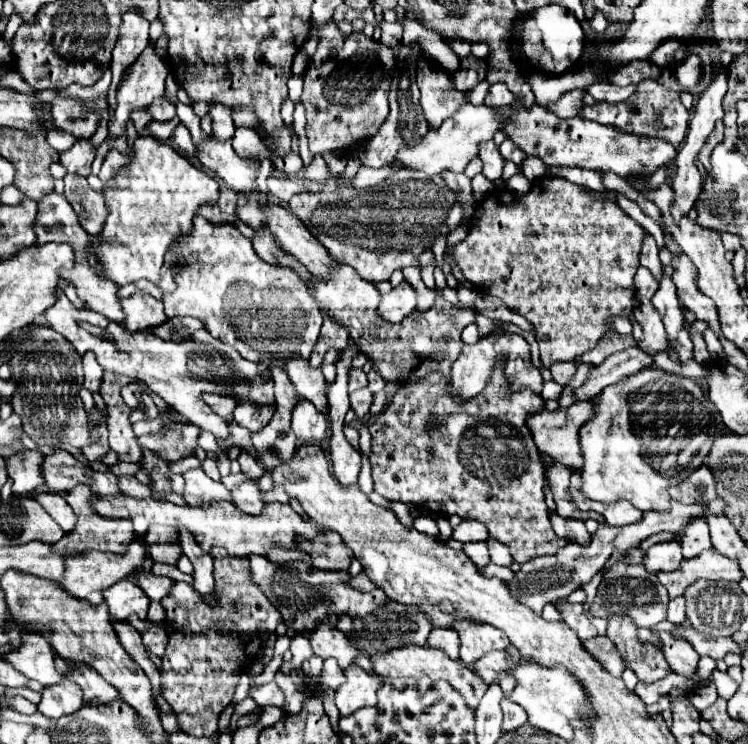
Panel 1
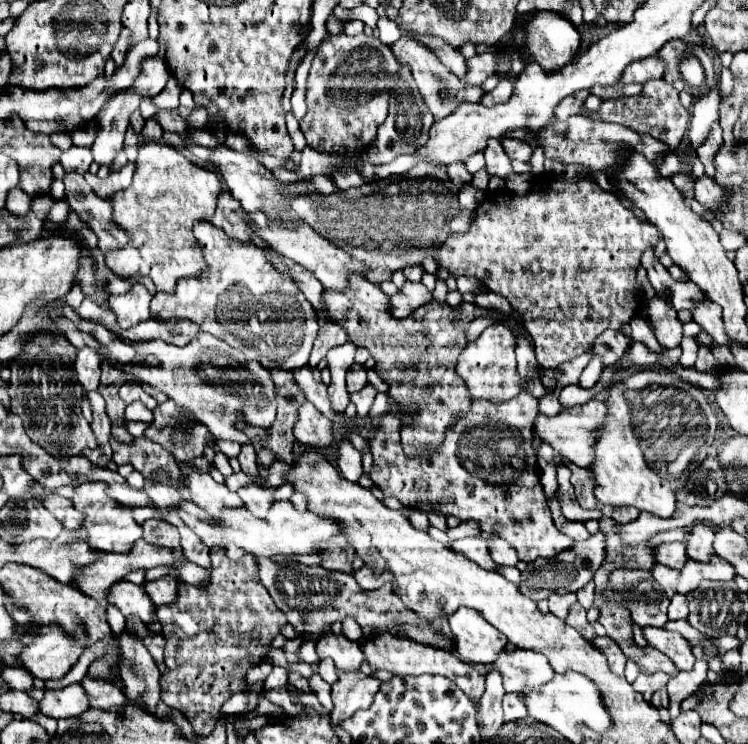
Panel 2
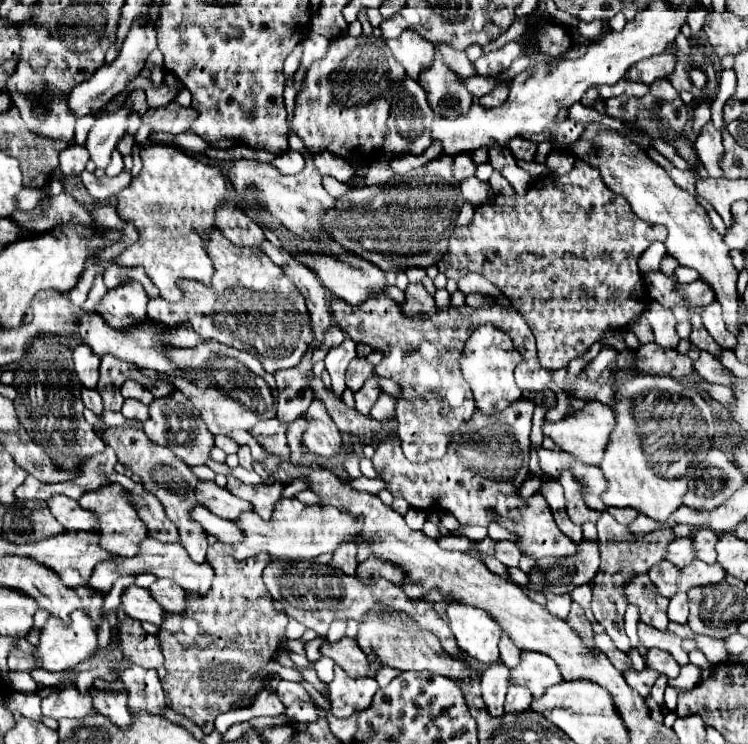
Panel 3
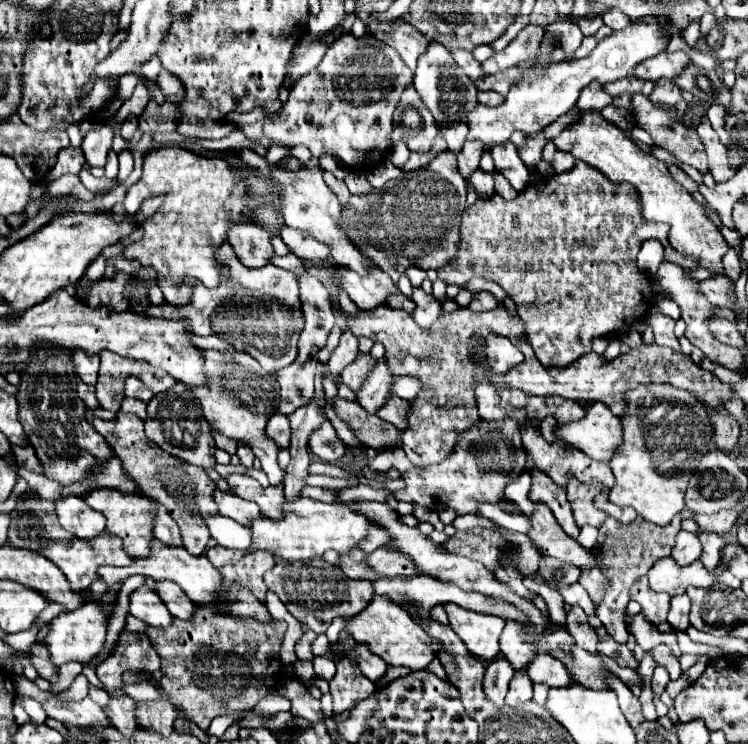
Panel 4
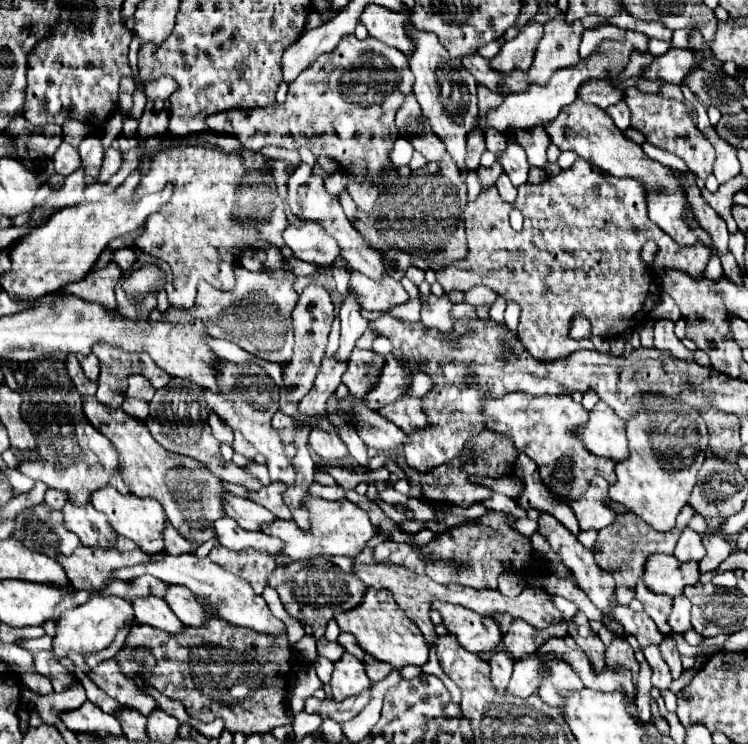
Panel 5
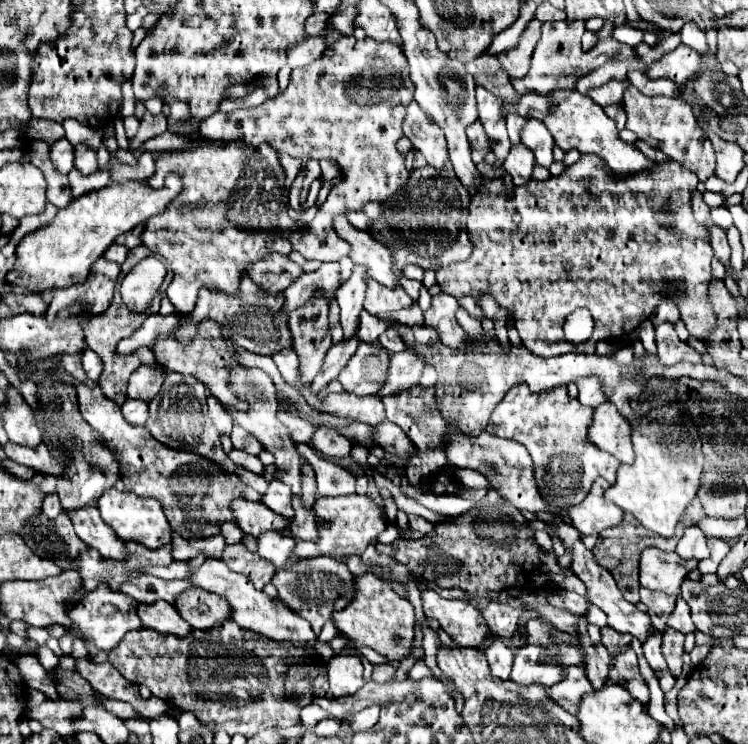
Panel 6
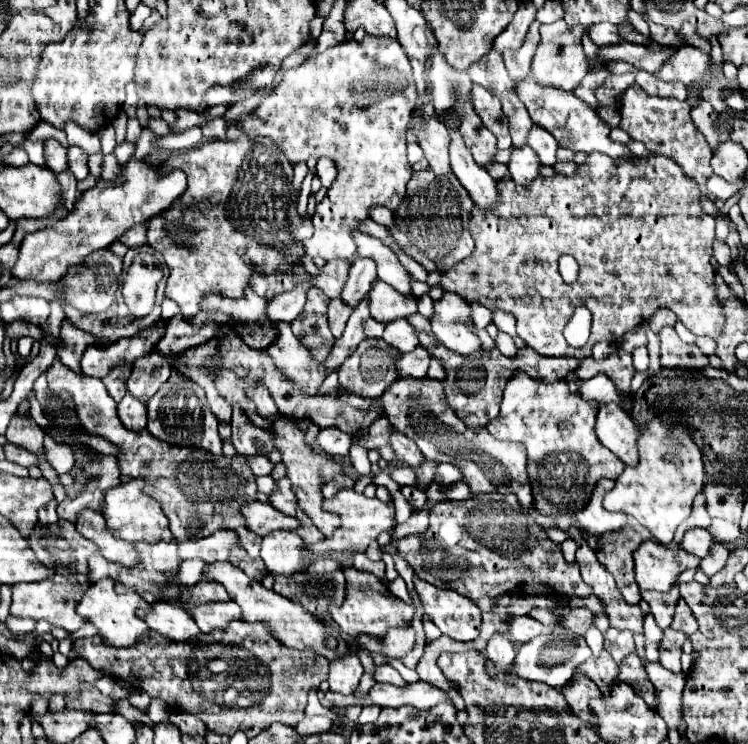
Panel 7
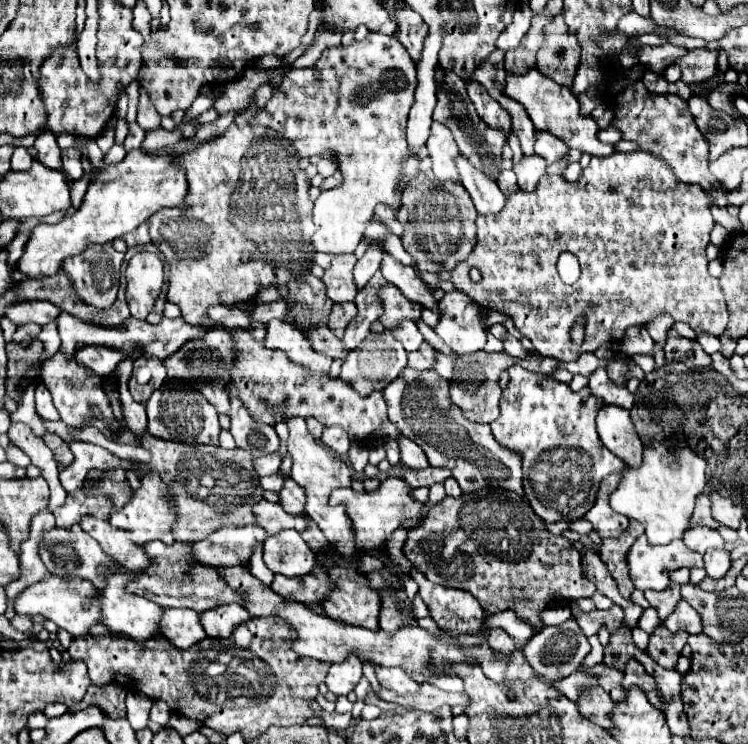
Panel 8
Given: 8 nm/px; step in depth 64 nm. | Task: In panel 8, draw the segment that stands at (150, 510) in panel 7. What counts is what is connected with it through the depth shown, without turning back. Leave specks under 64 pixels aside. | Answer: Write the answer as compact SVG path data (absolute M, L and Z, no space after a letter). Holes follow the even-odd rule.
M150 472L146 476L142 476L142 486L132 494L132 500L120 510L120 512L112 512L110 516L110 524L116 528L124 528L132 532L132 540L140 546L152 542L152 540L162 540L164 544L172 544L174 542L174 534L172 534L172 526L178 518L176 514L176 500L170 496L168 486L162 482L158 472Z

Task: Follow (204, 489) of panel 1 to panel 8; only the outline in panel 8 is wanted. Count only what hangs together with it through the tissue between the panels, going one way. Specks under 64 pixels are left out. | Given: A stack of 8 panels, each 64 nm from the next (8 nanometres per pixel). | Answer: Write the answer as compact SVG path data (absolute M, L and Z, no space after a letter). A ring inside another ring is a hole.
M262 500L260 504L254 506L254 514L256 514L256 524L260 524L268 534L276 534L276 532L284 532L288 528L296 528L298 532L306 530L308 526L308 516L294 516L288 514L280 504Z

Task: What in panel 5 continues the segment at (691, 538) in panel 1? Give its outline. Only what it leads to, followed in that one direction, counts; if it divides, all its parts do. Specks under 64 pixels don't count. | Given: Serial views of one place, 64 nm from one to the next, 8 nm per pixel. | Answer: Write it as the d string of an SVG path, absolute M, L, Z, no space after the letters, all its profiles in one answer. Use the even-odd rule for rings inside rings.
M704 534L702 540L704 540L706 552L708 552L704 556L704 560L700 560L700 572L704 574L704 572L716 570L728 558L728 554L732 552L732 546L720 534Z

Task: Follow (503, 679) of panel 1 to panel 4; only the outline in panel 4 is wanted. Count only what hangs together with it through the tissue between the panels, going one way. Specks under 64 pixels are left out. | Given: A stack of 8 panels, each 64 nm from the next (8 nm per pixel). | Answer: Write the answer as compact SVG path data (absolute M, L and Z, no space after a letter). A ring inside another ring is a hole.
M536 652L532 662L528 662L528 674L530 680L534 680L534 700L544 706L550 688L566 688L570 684L574 684L574 680L570 678L566 666L556 660L554 656L548 656L546 652Z

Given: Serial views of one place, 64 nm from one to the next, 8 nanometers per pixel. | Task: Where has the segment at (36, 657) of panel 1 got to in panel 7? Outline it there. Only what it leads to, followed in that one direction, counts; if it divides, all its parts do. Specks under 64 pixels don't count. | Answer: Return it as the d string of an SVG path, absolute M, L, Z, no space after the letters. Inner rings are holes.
M104 578L104 580L98 580L96 584L92 584L78 604L80 616L84 616L88 622L92 622L98 628L100 638L108 640L108 644L116 644L118 648L136 646L138 640L142 638L142 634L148 630L146 622L142 618L138 618L138 614L136 614L136 610L140 610L140 608L150 610L152 604L148 604L136 592L116 592L114 580L110 580L110 578Z

